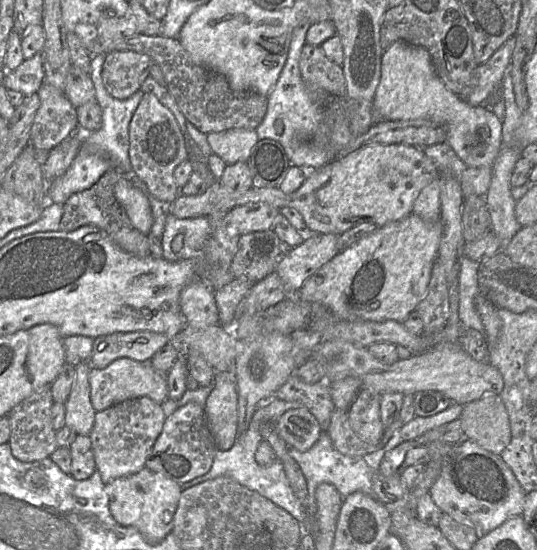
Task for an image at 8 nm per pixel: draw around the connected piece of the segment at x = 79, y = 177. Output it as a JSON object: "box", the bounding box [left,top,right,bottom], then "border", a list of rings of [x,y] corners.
{"box":[47,54,145,204],"border":[[[103,54],[93,55],[90,68],[95,98],[102,111],[102,124],[95,131],[82,132],[81,145],[69,168],[63,175],[48,183],[47,200],[49,203],[63,204],[72,194],[95,184],[108,170],[118,169],[124,174],[132,170],[128,152],[129,125],[145,93],[140,89],[127,99],[119,100],[112,97],[105,89],[101,76],[105,56]]]}

